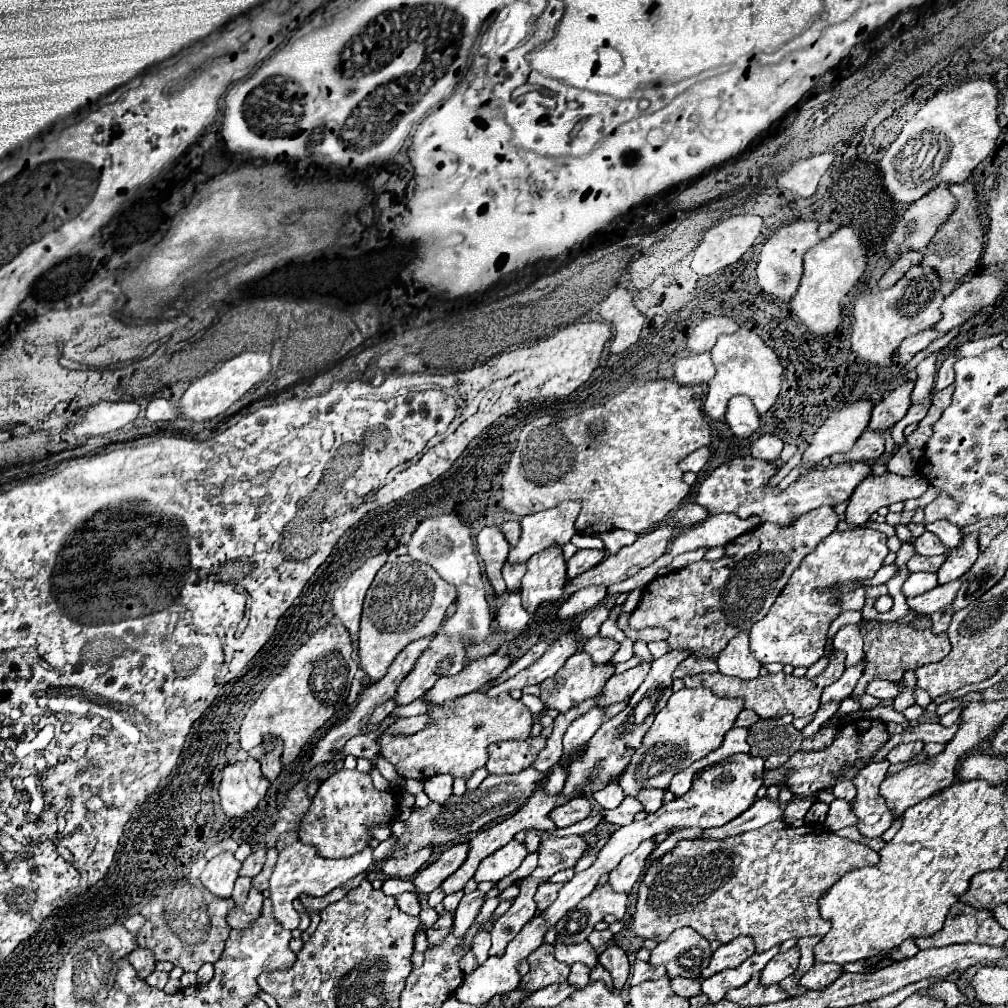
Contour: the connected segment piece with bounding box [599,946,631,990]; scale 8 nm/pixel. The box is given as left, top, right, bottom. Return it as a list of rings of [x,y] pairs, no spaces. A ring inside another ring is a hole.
[[[609,946],[601,956],[599,956],[599,962],[603,964],[603,968],[611,974],[613,978],[613,984],[617,990],[621,990],[627,982],[627,976],[629,976],[629,960],[627,960],[627,954],[619,948],[619,946]]]

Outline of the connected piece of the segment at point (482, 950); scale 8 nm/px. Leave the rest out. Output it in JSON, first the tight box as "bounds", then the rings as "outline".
{"bounds":[472,929,491,967],"outline":[[[480,929],[473,938],[472,952],[474,953],[479,967],[488,958],[488,951],[491,947],[491,935],[489,932]]]}

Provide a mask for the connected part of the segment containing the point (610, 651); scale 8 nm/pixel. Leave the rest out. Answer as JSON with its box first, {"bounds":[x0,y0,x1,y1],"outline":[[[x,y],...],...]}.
{"bounds":[583,636,619,664],"outline":[[[593,636],[585,642],[583,650],[593,658],[595,664],[605,664],[605,662],[611,662],[613,654],[617,652],[619,648],[619,642],[611,640],[611,638],[605,638],[605,636]]]}

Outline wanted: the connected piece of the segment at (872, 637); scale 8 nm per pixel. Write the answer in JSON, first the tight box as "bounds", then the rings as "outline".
{"bounds":[853,610,951,696],"outline":[[[913,610],[913,612],[909,612],[909,614],[907,614],[905,618],[901,618],[901,620],[881,622],[879,626],[875,626],[875,628],[871,628],[871,630],[867,630],[867,632],[863,634],[863,638],[865,638],[863,650],[865,650],[865,662],[867,662],[867,666],[865,666],[865,672],[863,672],[859,684],[857,684],[855,692],[853,692],[855,696],[861,696],[861,694],[863,694],[863,688],[865,688],[865,684],[867,684],[869,680],[881,678],[881,680],[897,682],[897,680],[901,680],[903,672],[915,670],[915,668],[921,666],[921,664],[931,664],[931,662],[943,660],[943,658],[949,654],[949,648],[951,648],[951,646],[949,646],[949,638],[947,638],[945,632],[943,632],[943,634],[935,634],[931,628],[925,628],[925,630],[915,628],[915,632],[909,630],[909,628],[913,628],[911,622],[913,622],[915,618],[921,618],[921,616],[923,616],[923,614],[917,614],[917,612]]]}

